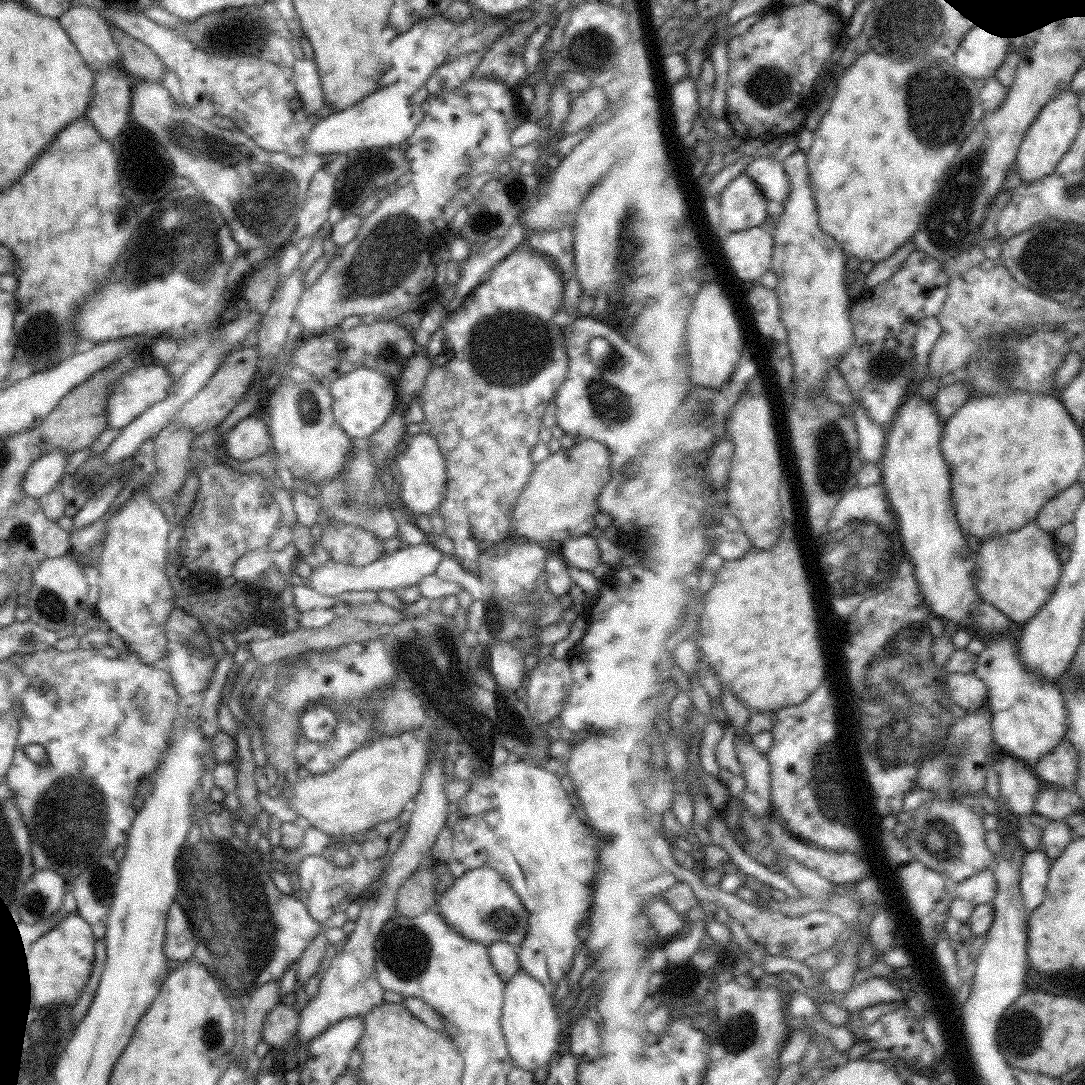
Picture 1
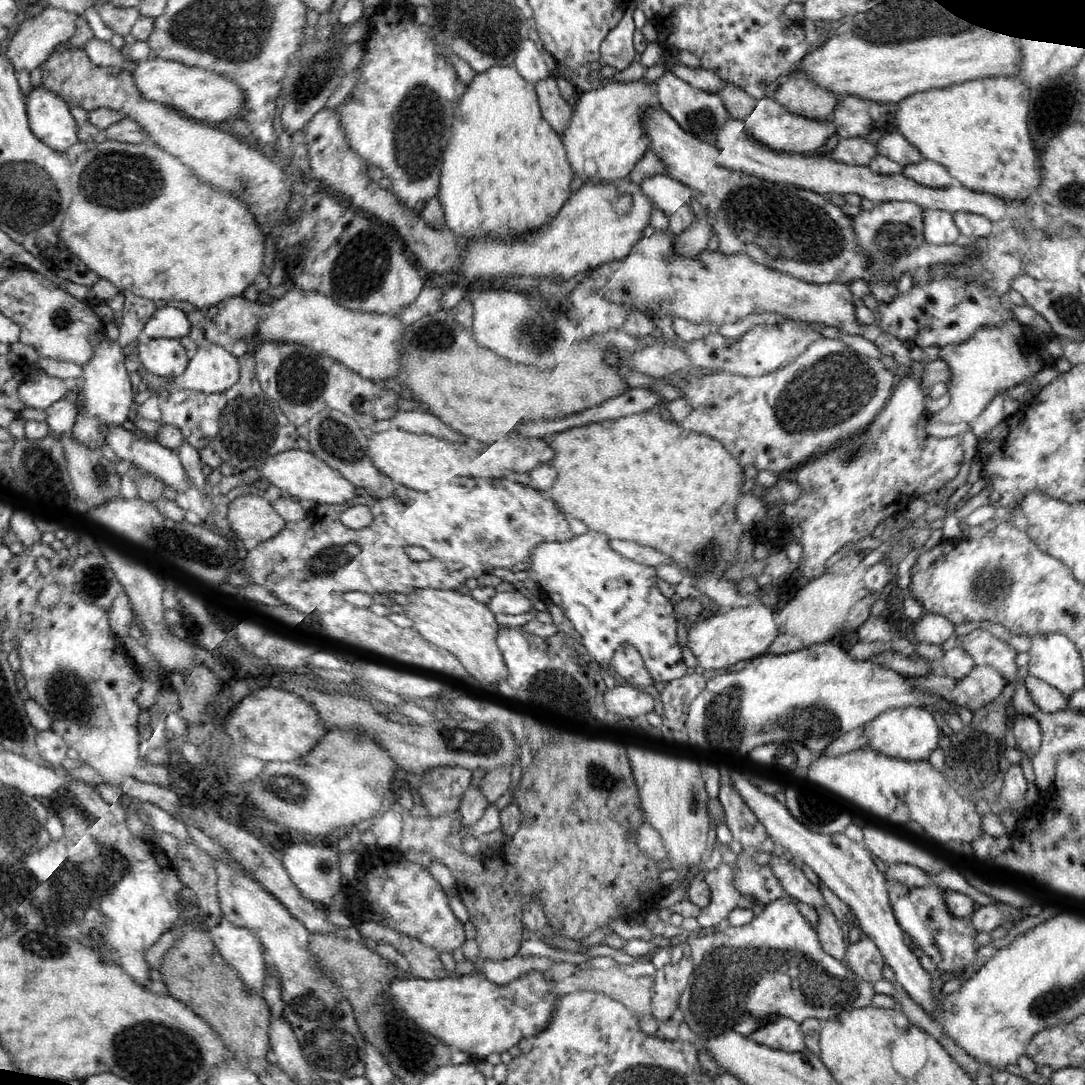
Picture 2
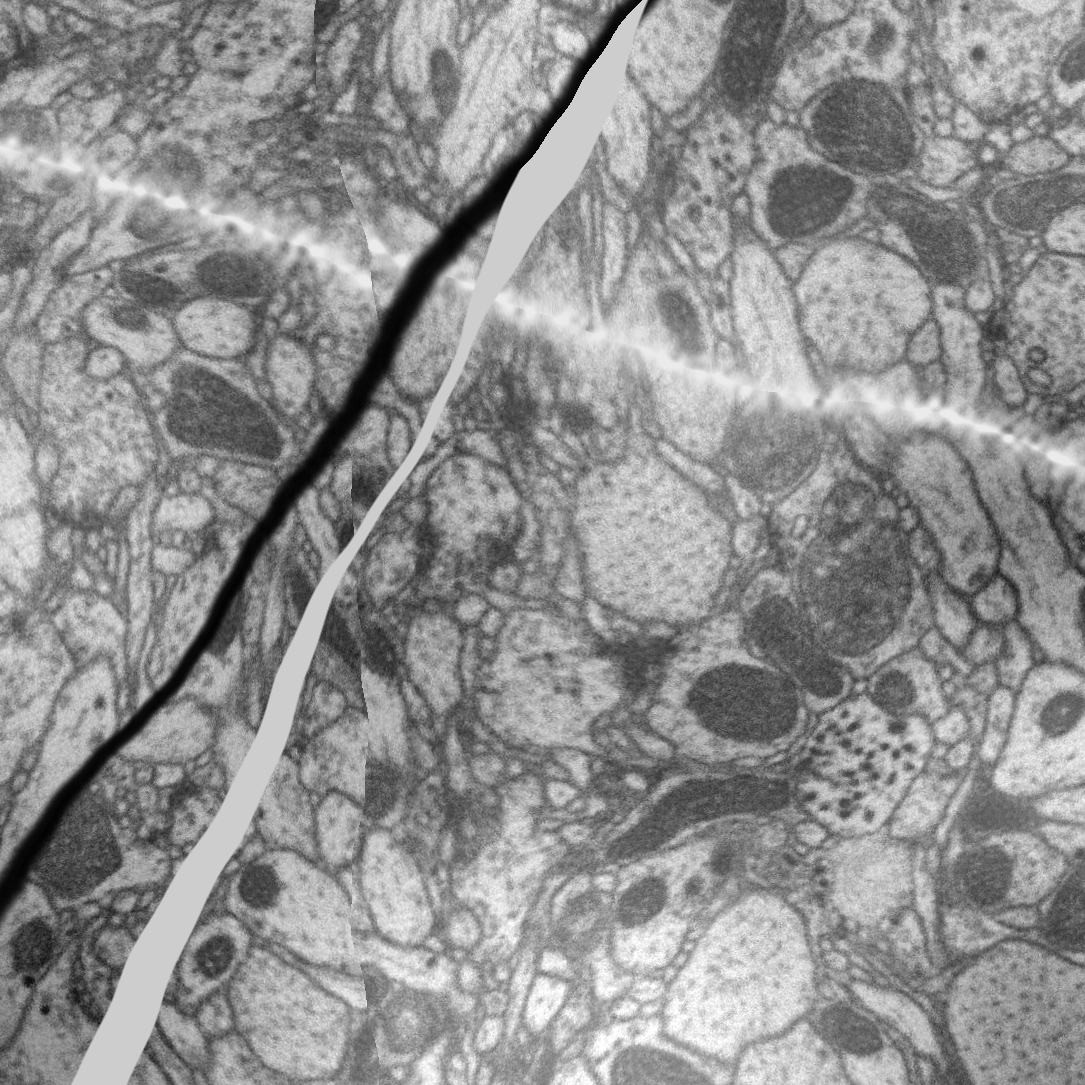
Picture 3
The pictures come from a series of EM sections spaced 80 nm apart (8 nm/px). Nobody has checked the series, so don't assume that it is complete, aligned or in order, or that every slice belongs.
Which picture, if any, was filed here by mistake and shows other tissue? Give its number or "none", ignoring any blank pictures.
none

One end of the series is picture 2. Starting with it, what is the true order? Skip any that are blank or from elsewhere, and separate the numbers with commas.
2, 1, 3

